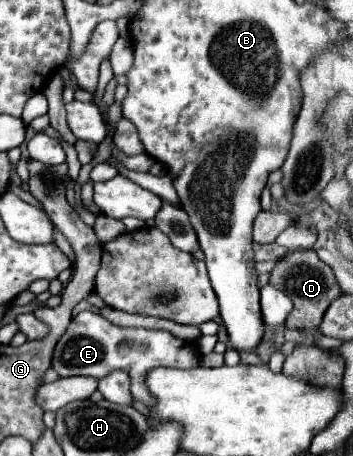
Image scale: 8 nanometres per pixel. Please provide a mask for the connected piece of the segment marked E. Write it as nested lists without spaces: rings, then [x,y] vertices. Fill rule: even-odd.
[[[79,312],[77,316],[71,318],[69,328],[59,338],[53,350],[51,368],[59,376],[91,376],[91,378],[101,378],[103,374],[117,370],[117,368],[127,370],[131,376],[131,384],[133,384],[133,396],[145,406],[151,406],[153,398],[143,386],[145,372],[155,366],[195,368],[199,362],[199,356],[201,354],[197,352],[197,346],[193,350],[191,342],[179,340],[169,332],[115,326],[97,312]]]

